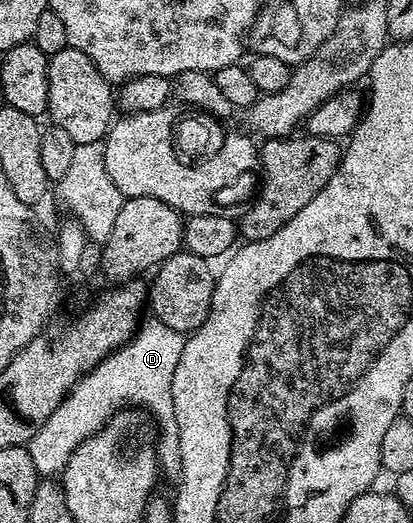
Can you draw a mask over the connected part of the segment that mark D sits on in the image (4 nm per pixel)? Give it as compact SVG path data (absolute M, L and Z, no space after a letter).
M150 318L139 327L129 343L110 352L108 358L102 359L90 372L83 375L70 389L60 406L42 421L40 430L26 446L38 474L44 478L59 475L80 442L98 432L118 411L127 407L137 407L144 409L159 428L156 447L163 479L171 482L180 480L183 474L183 459L172 398L172 377L183 354L184 344L183 333Z

